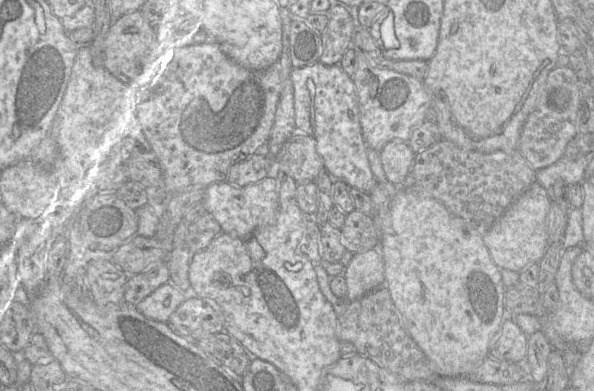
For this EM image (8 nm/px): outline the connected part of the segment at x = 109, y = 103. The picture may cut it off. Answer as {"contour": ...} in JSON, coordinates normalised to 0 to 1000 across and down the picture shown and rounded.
{"contour":[[[136,123],[131,125],[131,136],[126,146],[126,156],[121,171],[120,192],[113,215],[111,233],[108,238],[106,253],[99,269],[99,276],[96,281],[94,299],[89,309],[88,327],[84,330],[84,343],[89,348],[93,361],[98,368],[99,386],[101,386],[101,404],[89,425],[89,435],[96,450],[96,458],[99,463],[101,473],[101,512],[111,512],[116,506],[123,491],[136,473],[136,465],[143,450],[145,437],[152,425],[155,425],[160,414],[173,414],[175,409],[182,407],[182,399],[187,394],[199,394],[205,404],[205,419],[207,419],[207,391],[205,391],[205,368],[204,358],[212,350],[219,348],[224,355],[227,355],[234,373],[242,379],[242,384],[254,384],[253,371],[249,361],[246,358],[239,327],[236,322],[236,315],[229,297],[229,246],[231,246],[231,228],[204,210],[200,202],[197,202],[194,194],[190,194],[184,182],[180,182],[177,174],[162,174],[158,171],[155,161],[155,146],[152,138],[150,123]]]}

